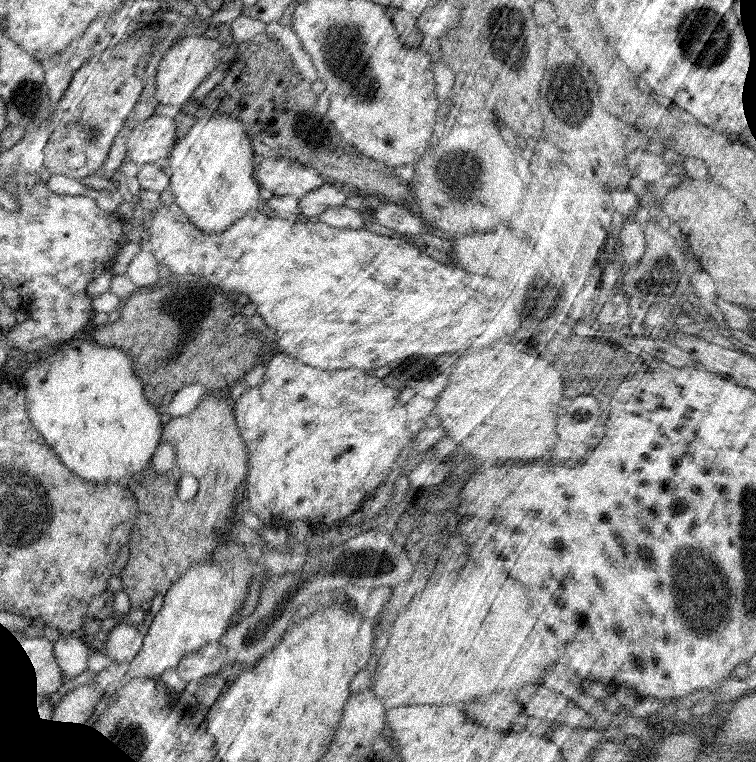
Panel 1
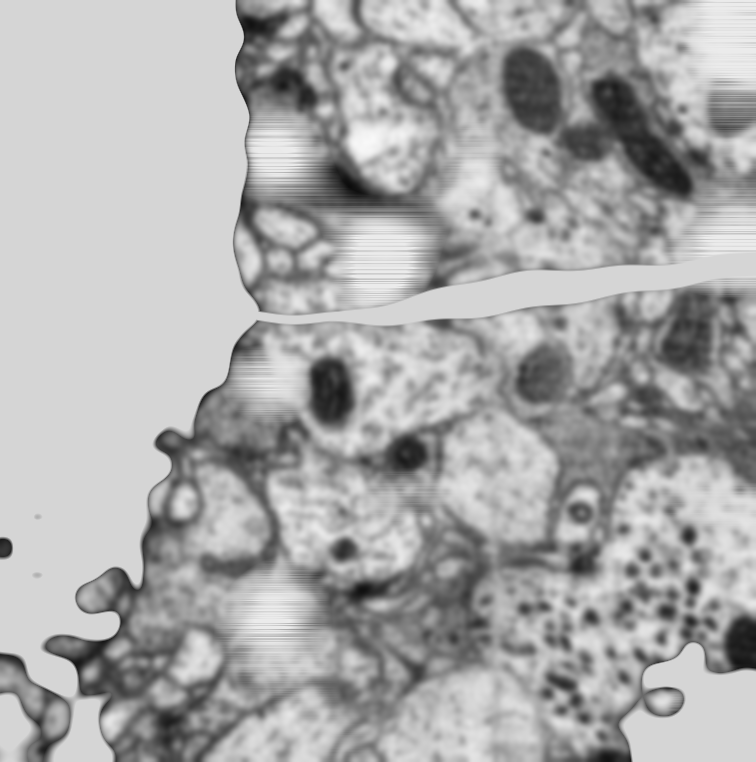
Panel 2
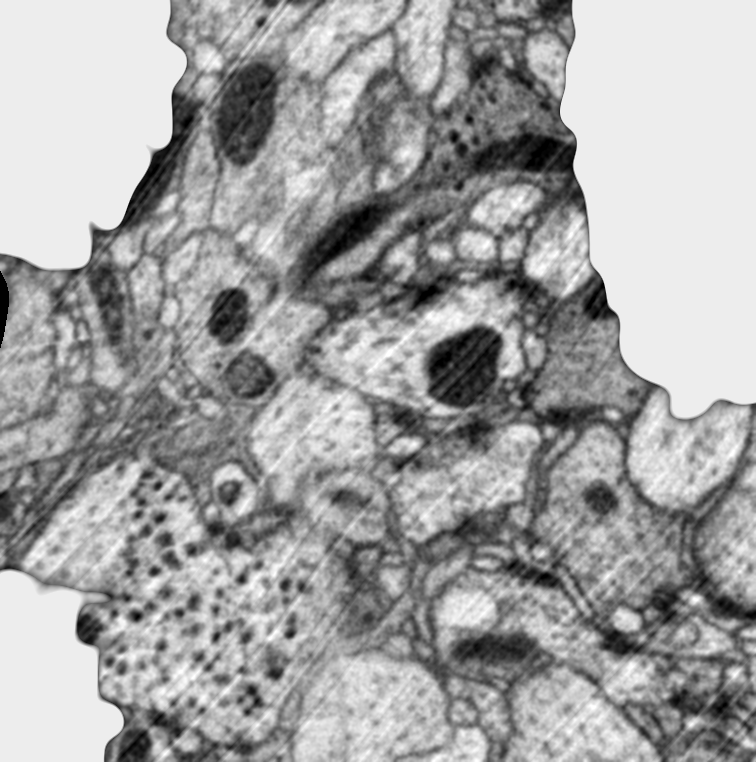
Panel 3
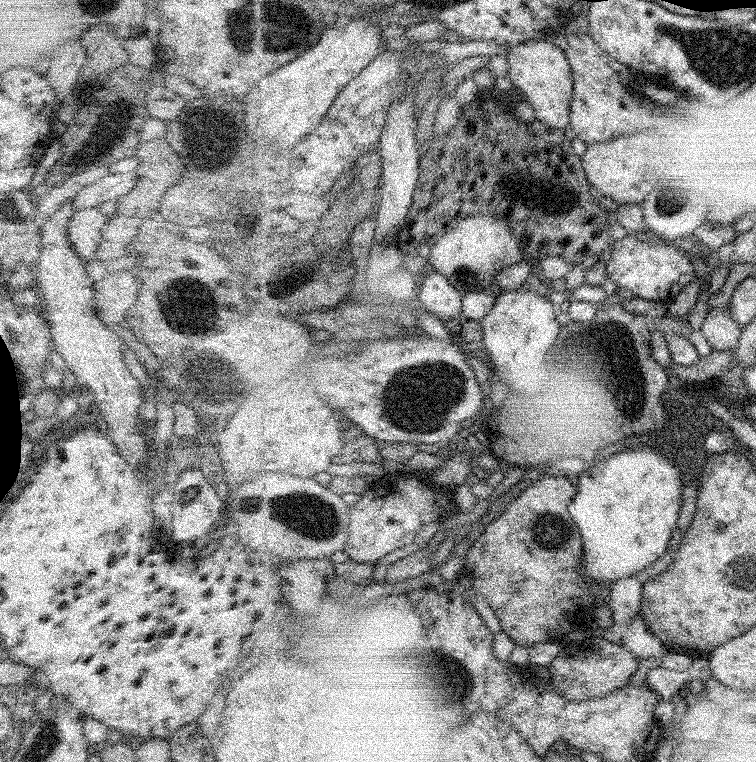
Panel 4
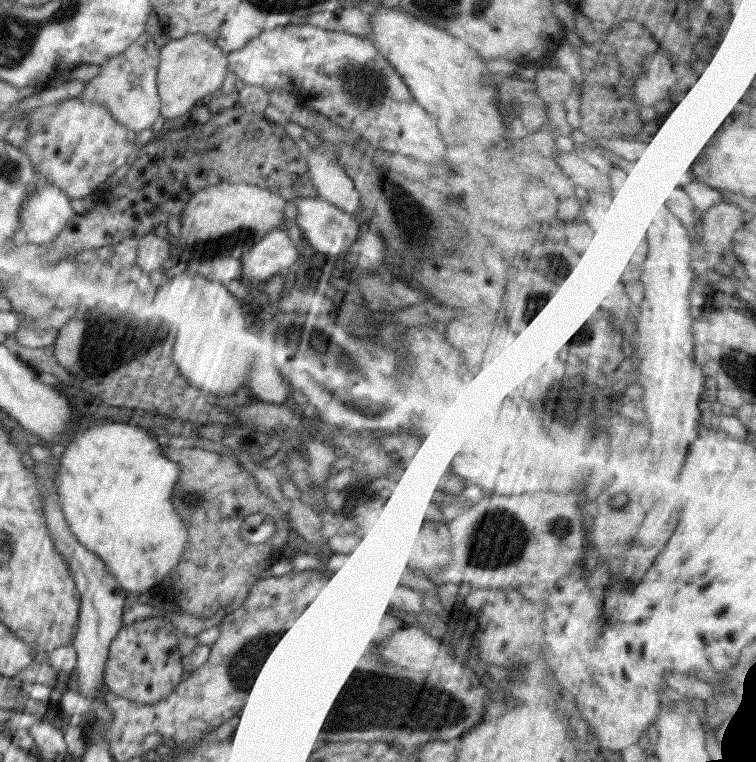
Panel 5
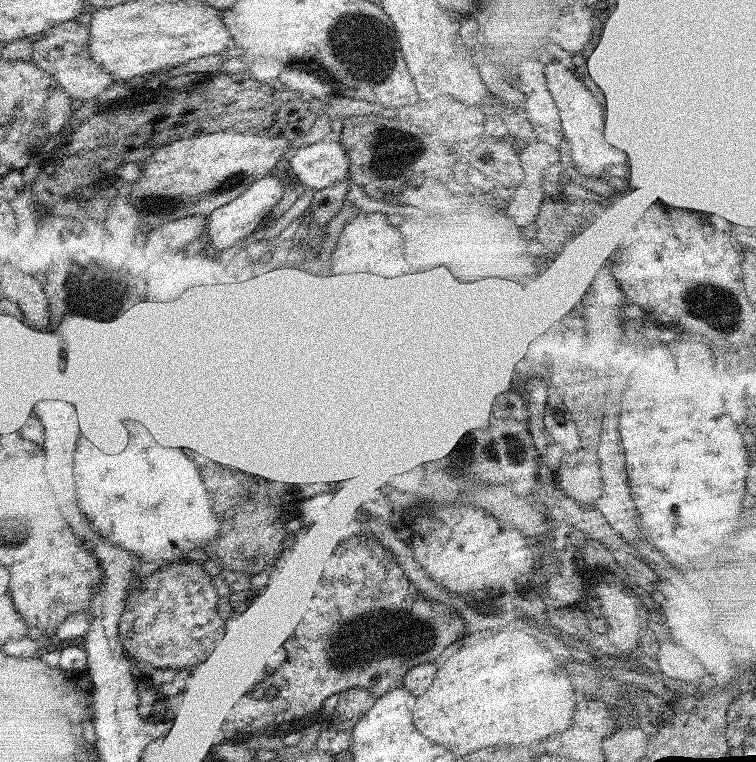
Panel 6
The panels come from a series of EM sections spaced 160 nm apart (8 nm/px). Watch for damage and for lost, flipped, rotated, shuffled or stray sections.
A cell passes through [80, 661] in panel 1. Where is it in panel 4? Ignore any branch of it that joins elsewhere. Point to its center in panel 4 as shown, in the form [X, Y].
[701, 724]

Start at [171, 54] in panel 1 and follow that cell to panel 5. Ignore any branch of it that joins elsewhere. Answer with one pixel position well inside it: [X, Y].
[190, 68]

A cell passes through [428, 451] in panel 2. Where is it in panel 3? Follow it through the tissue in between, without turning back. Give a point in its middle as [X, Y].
[395, 420]

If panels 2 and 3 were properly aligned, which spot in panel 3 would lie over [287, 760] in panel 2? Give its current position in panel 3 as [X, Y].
[543, 711]

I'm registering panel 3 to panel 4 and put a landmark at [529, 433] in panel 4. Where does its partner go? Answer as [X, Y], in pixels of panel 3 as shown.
[573, 385]

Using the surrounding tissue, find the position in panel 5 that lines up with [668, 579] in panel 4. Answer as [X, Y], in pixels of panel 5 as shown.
[68, 548]

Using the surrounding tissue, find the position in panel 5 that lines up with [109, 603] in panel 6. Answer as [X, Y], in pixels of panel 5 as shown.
[97, 642]

